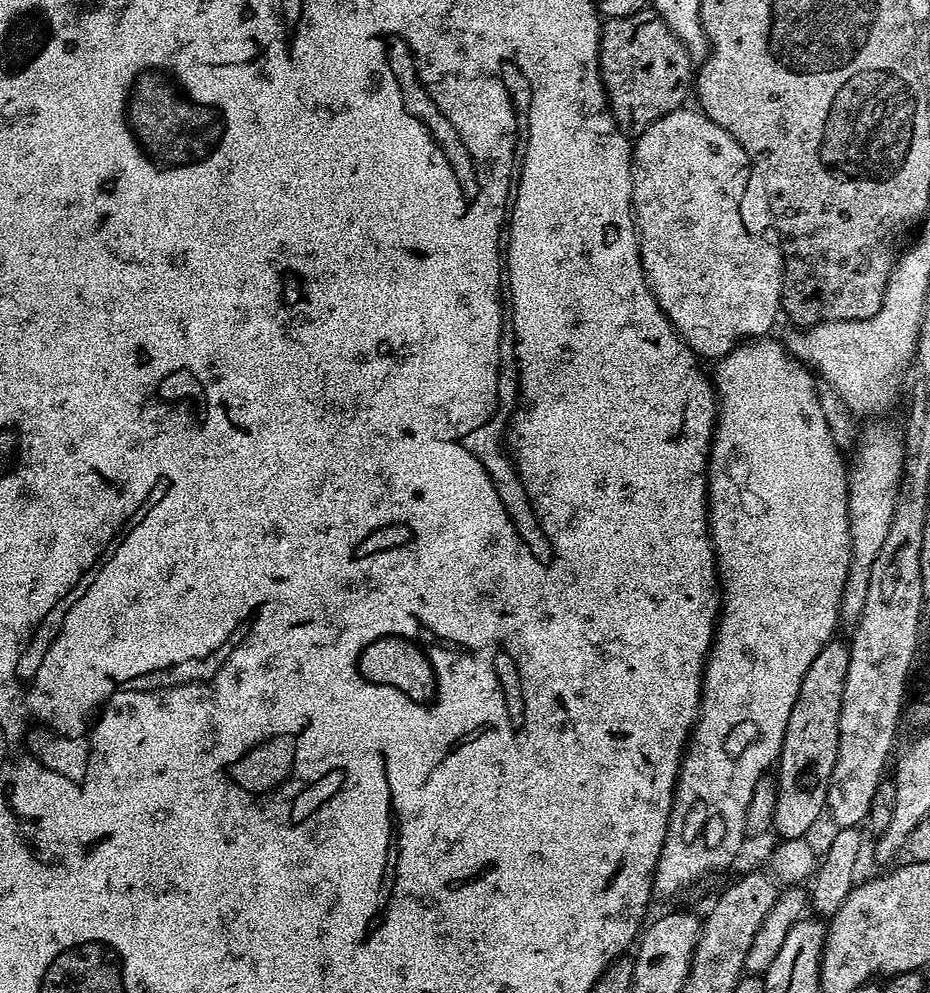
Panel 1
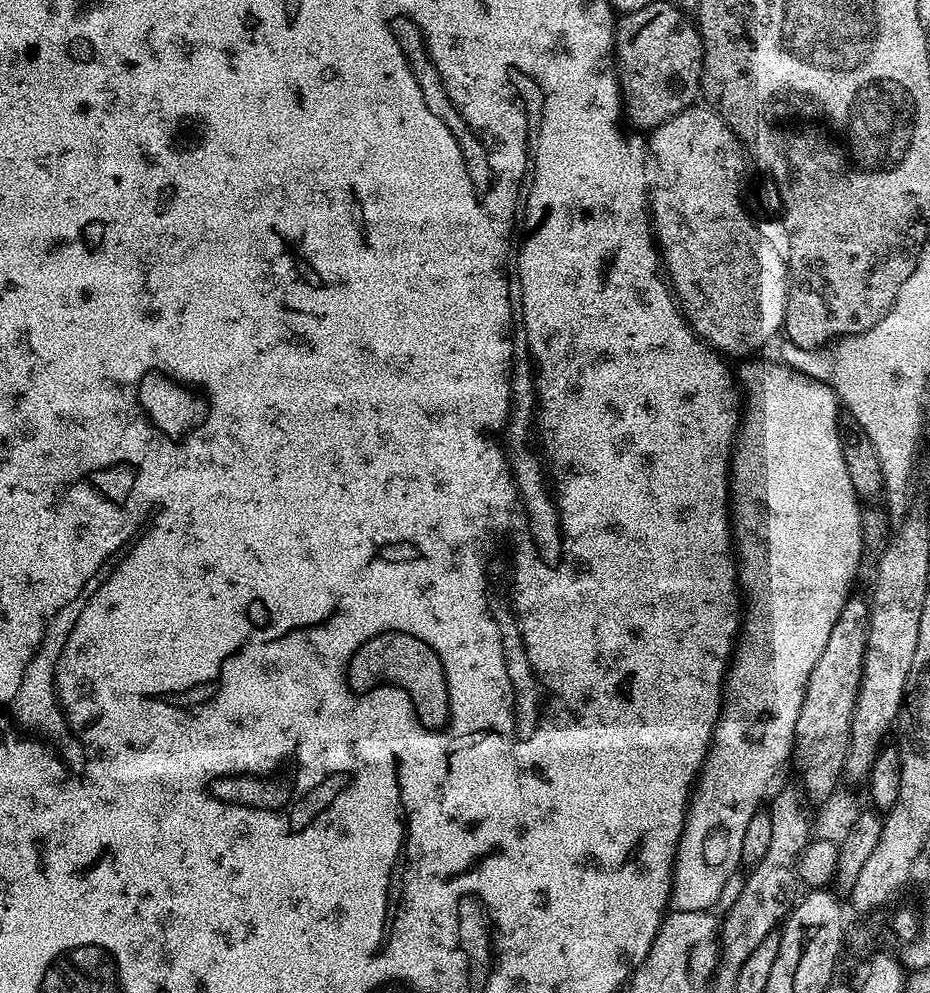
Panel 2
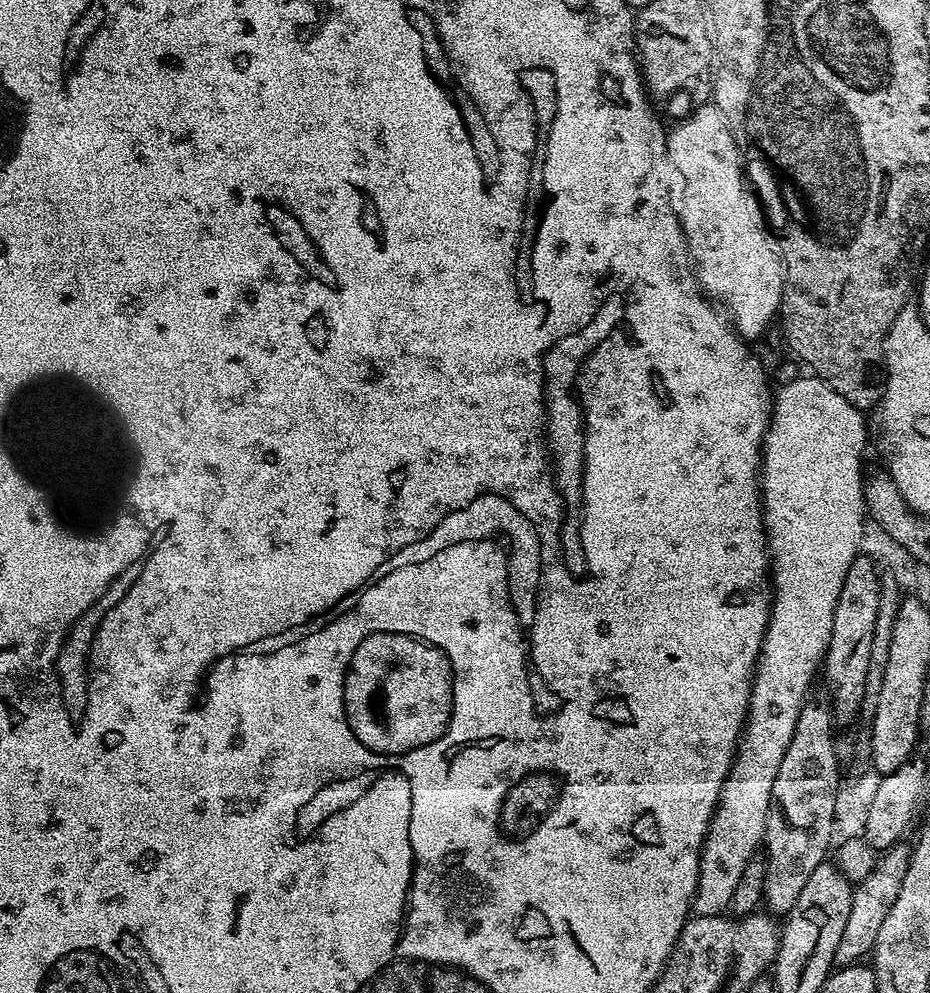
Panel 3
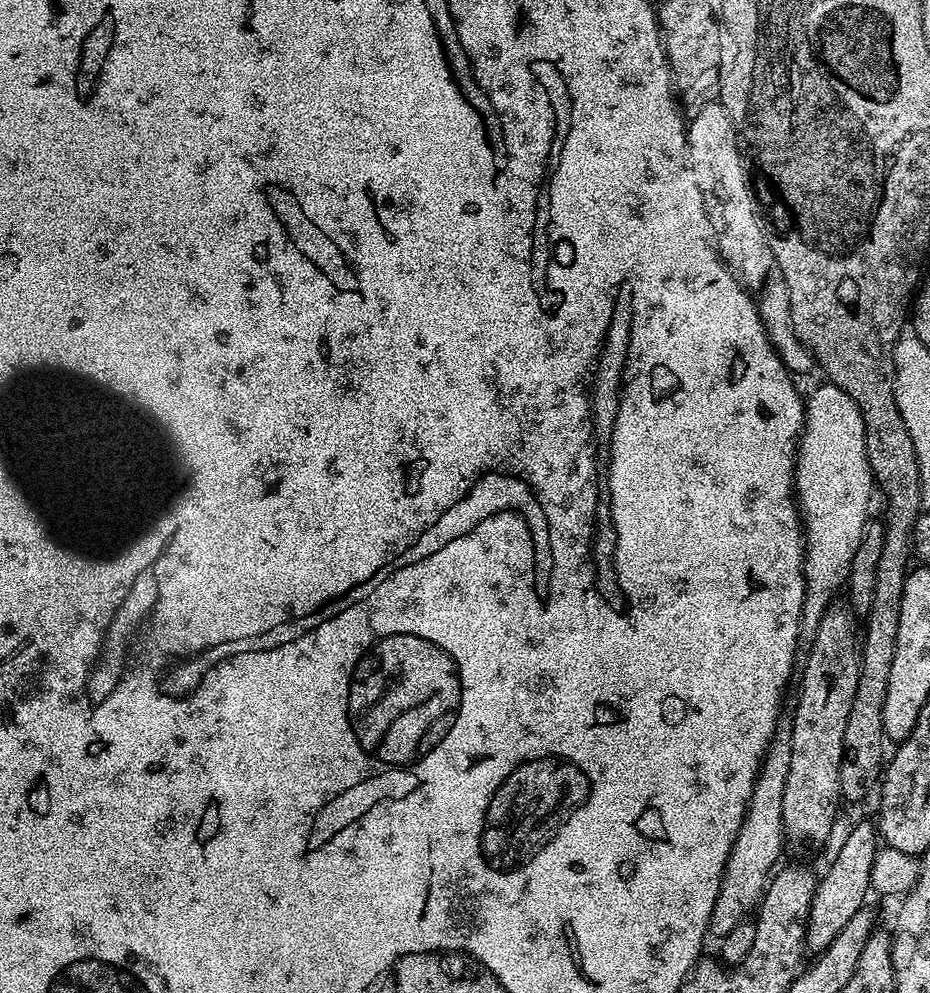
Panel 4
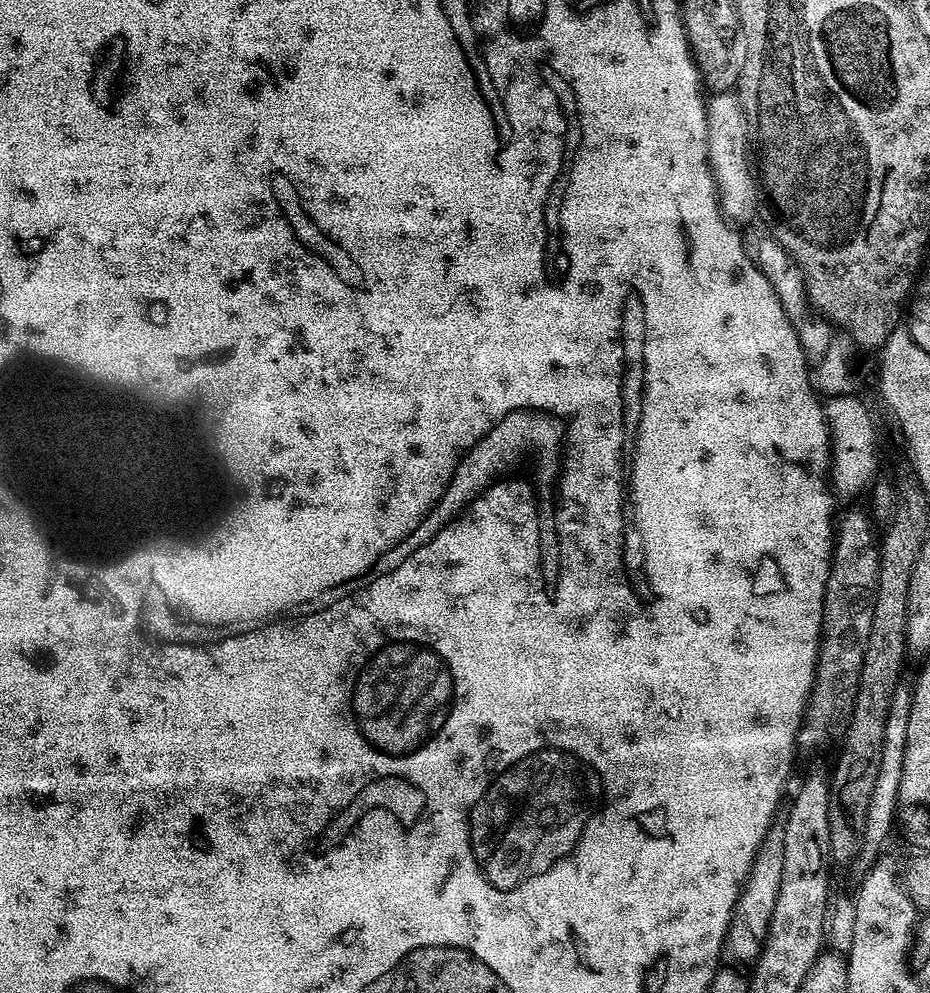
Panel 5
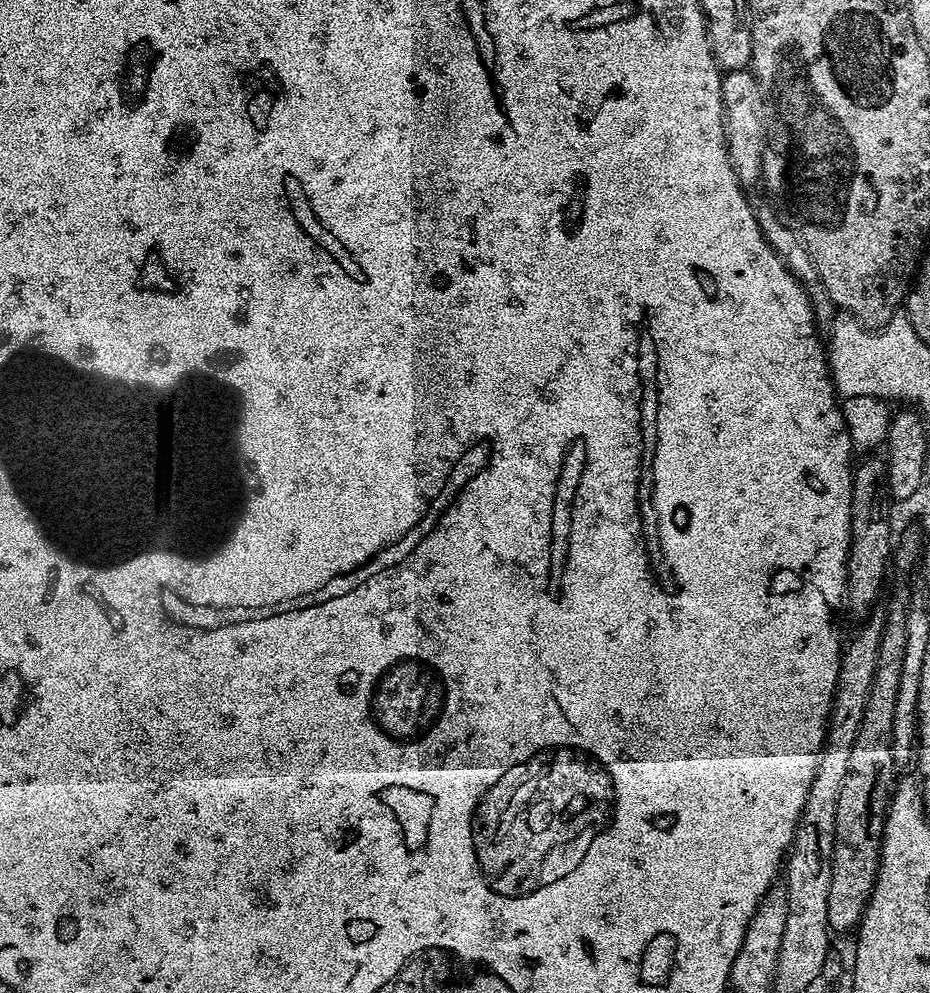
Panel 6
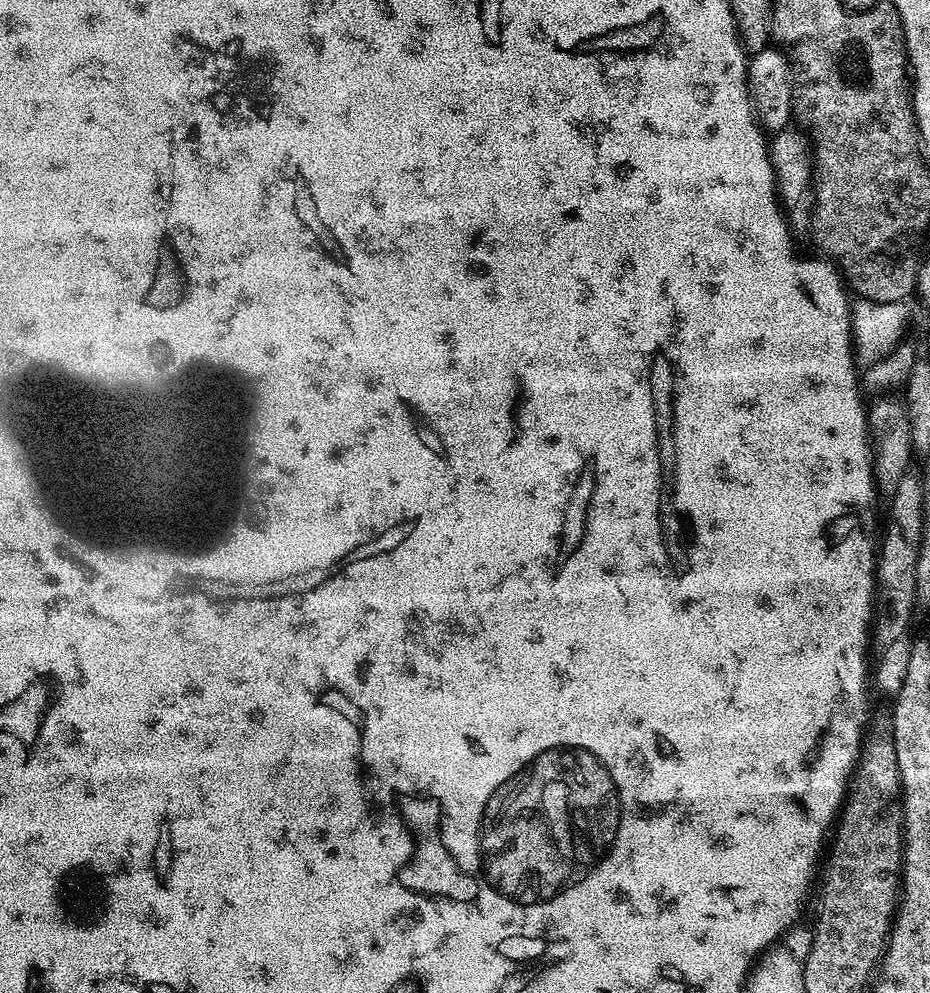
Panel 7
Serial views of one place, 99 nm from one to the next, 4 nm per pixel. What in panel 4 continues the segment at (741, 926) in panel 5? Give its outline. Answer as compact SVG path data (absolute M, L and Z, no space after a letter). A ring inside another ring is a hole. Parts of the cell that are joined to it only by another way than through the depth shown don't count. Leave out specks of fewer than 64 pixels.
M777 727L776 735L772 737L772 745L768 747L764 762L760 765L760 775L752 787L752 800L748 804L732 853L724 867L722 886L718 890L718 898L714 902L714 910L708 923L708 931L713 937L716 935L716 938L723 938L730 935L740 923L747 921L757 911L770 883L770 877L777 867L776 859L779 858L780 851L786 848L782 794L786 794L786 774L790 774L791 737L791 731L787 727Z

